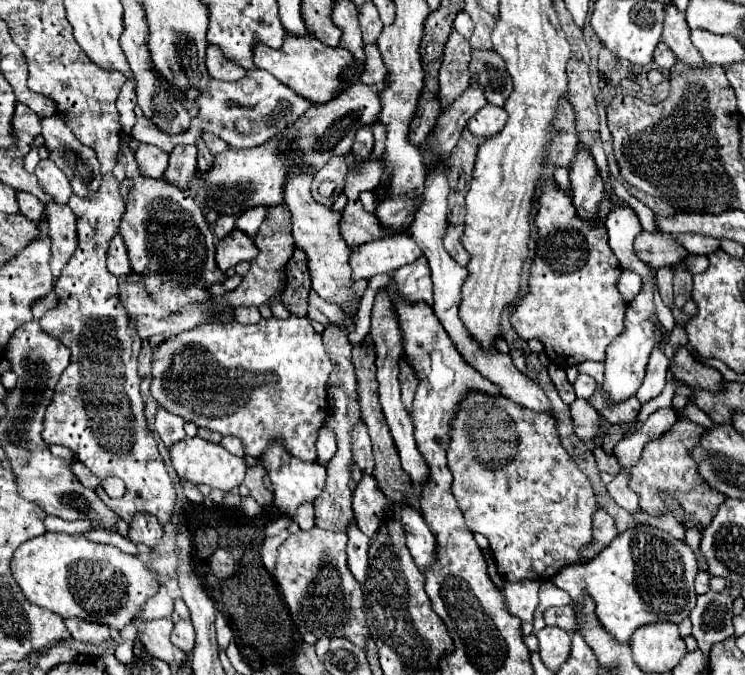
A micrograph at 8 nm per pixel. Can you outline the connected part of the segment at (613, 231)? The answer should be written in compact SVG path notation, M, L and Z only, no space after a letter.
M611 207L605 217L605 229L609 237L609 247L613 249L623 269L631 269L637 275L651 273L645 267L645 263L635 255L635 249L633 249L633 239L641 233L641 225L633 209Z

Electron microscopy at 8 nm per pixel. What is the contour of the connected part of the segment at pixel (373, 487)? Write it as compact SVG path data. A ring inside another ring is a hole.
M365 473L363 479L357 483L357 489L353 491L353 513L355 513L357 527L367 537L375 537L381 519L391 509L393 509L393 505L377 487L375 477Z

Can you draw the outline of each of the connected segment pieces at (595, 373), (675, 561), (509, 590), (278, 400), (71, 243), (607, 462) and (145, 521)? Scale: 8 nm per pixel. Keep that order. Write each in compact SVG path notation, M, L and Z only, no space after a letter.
M587 361L587 363L581 363L579 367L579 373L587 373L591 375L599 387L603 387L603 363L593 363L593 361Z
M639 523L637 529L619 533L597 557L565 567L551 581L569 593L571 601L579 605L589 595L595 601L595 615L603 629L619 643L629 643L631 633L647 623L683 621L695 607L693 579L699 567L693 549L669 533Z
M507 581L503 587L503 595L507 599L509 613L519 617L521 621L533 621L533 613L539 605L539 587L541 581Z
M269 317L255 325L241 325L237 321L209 321L195 329L183 331L177 337L169 337L153 351L151 395L161 407L183 417L185 421L195 423L197 427L217 431L223 437L239 437L243 441L245 455L249 457L261 457L269 445L279 443L289 455L295 455L295 459L313 463L317 461L317 433L329 413L327 379L331 371L333 363L323 349L321 335L311 327L307 317Z
M51 203L45 207L49 235L51 235L51 269L53 275L59 277L71 255L77 247L77 231L75 231L75 215L67 205Z
M595 447L595 449L593 449L593 455L595 455L595 461L597 461L597 465L599 465L599 471L605 471L605 473L611 473L611 475L613 475L615 457L605 455L605 451L603 451L601 447Z
M135 515L135 519L129 525L129 539L137 545L137 543L145 543L151 549L163 539L165 531L159 525L159 521L151 515Z

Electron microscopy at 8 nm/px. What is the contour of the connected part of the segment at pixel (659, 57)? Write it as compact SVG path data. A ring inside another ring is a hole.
M661 41L653 53L653 63L659 67L659 69L671 69L675 65L675 55L673 51Z

